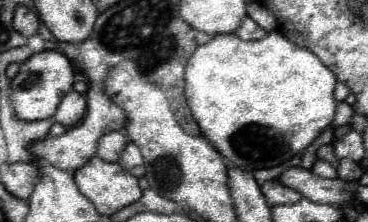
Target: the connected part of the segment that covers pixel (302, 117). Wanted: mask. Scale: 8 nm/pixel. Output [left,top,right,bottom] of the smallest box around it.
[184,31,336,169]

